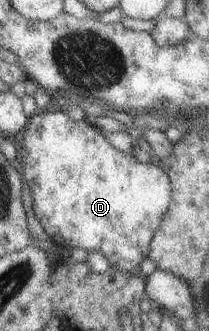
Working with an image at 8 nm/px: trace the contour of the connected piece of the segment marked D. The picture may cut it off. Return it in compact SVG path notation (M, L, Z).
M63 110L36 112L19 138L22 143L22 175L30 188L33 210L55 246L58 249L66 245L90 252L95 250L108 257L113 268L141 273L154 235L170 209L173 184L167 172L152 160L141 163L131 152L119 151L105 138L105 129L86 120L75 120Z

